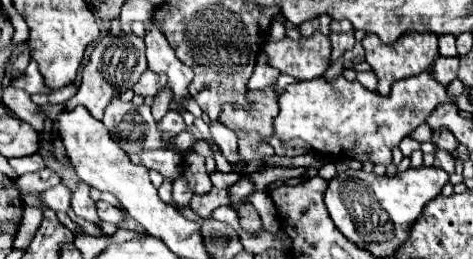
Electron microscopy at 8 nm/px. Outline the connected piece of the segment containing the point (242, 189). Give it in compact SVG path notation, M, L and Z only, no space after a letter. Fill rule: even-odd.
M240 178L236 184L230 186L230 200L232 200L230 206L238 208L240 204L244 204L252 190L254 190L254 184L248 178Z

